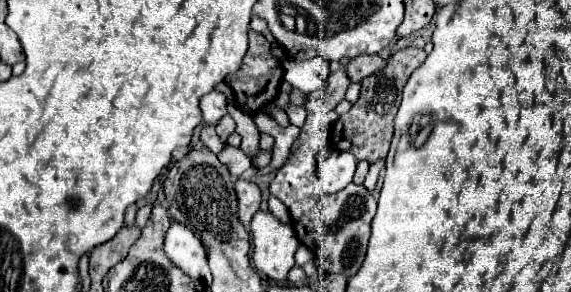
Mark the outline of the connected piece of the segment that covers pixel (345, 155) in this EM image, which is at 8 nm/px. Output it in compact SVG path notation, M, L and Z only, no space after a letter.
M335 150L331 152L329 158L325 158L317 166L317 176L319 182L327 186L327 194L331 194L331 192L339 192L353 180L355 168L357 168L357 160L351 152Z

